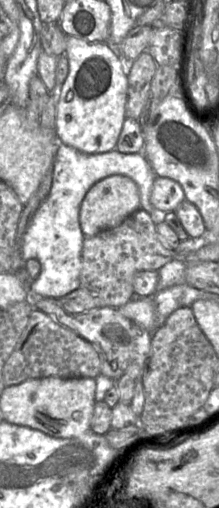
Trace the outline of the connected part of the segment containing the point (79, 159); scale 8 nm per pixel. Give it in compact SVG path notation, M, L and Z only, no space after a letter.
M59 143L50 193L34 213L20 243L23 260L34 258L41 264L41 273L32 281L28 290L34 297L60 299L81 286L82 249L86 237L80 225L80 207L89 189L111 175L124 175L132 179L139 189L141 208L156 218L157 222L162 221L162 214L150 202L156 175L143 151L121 153L114 149L106 153L86 154Z

